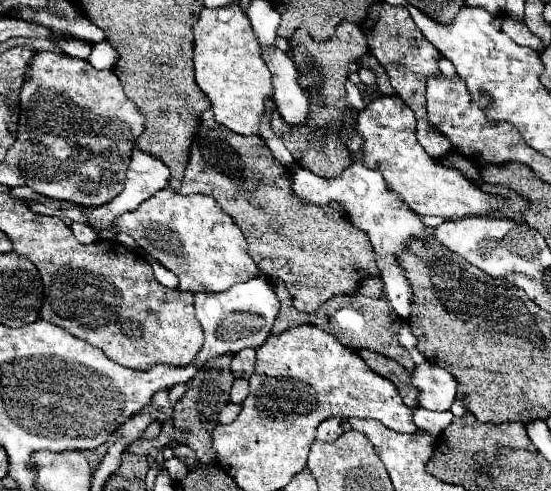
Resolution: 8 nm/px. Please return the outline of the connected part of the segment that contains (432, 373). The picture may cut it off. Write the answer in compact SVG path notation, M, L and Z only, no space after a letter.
M424 363L414 369L414 387L418 387L418 403L430 411L448 411L456 399L456 379L442 367Z

